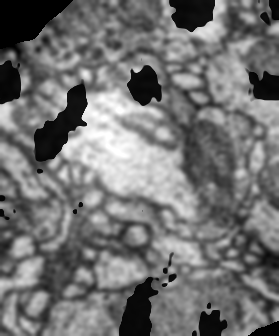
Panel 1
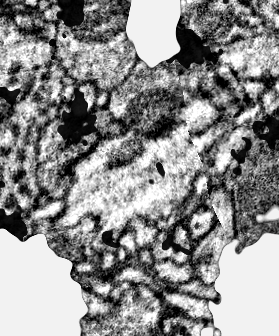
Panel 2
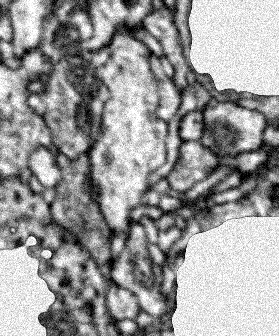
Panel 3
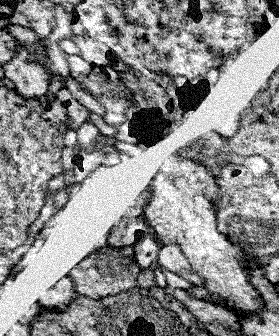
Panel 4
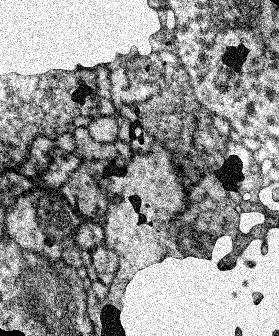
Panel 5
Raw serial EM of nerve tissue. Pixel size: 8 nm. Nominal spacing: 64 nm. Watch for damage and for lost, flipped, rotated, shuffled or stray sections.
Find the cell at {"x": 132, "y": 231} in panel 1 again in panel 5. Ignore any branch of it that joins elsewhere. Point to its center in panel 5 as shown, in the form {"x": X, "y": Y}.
{"x": 88, "y": 236}

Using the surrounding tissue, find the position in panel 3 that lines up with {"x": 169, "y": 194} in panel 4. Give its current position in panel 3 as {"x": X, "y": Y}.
{"x": 135, "y": 156}

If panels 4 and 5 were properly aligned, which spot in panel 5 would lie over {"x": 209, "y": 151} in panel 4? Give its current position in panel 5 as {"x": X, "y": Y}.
{"x": 199, "y": 148}

